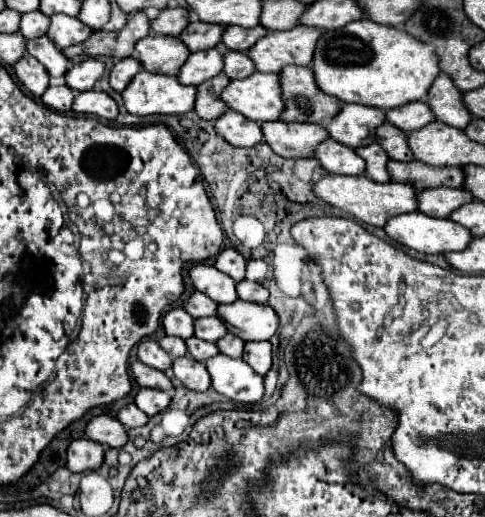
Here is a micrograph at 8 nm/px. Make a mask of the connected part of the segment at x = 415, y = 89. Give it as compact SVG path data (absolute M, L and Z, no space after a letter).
M369 18L349 22L343 28L327 30L315 48L313 72L317 86L337 96L341 102L355 102L375 108L395 108L407 102L425 100L429 94L429 84L441 72L437 56L429 44L405 36L401 28L389 28L385 24L373 24Z

